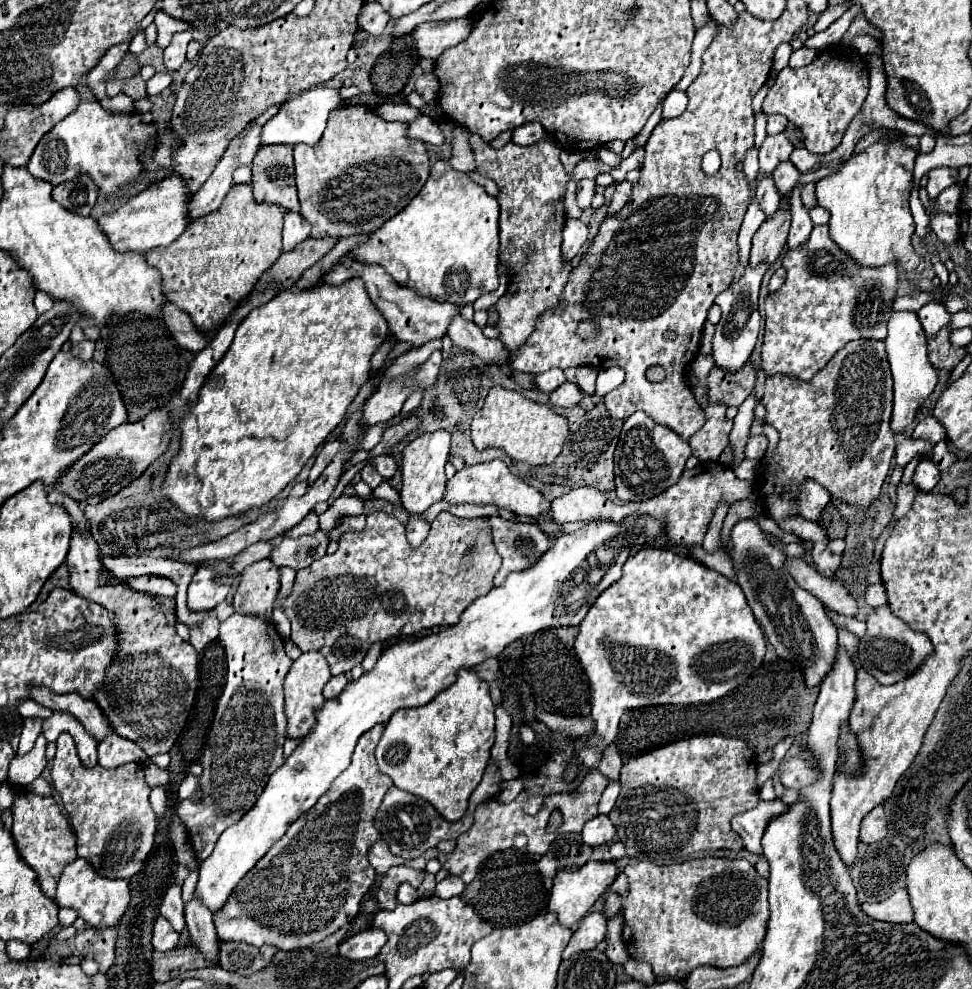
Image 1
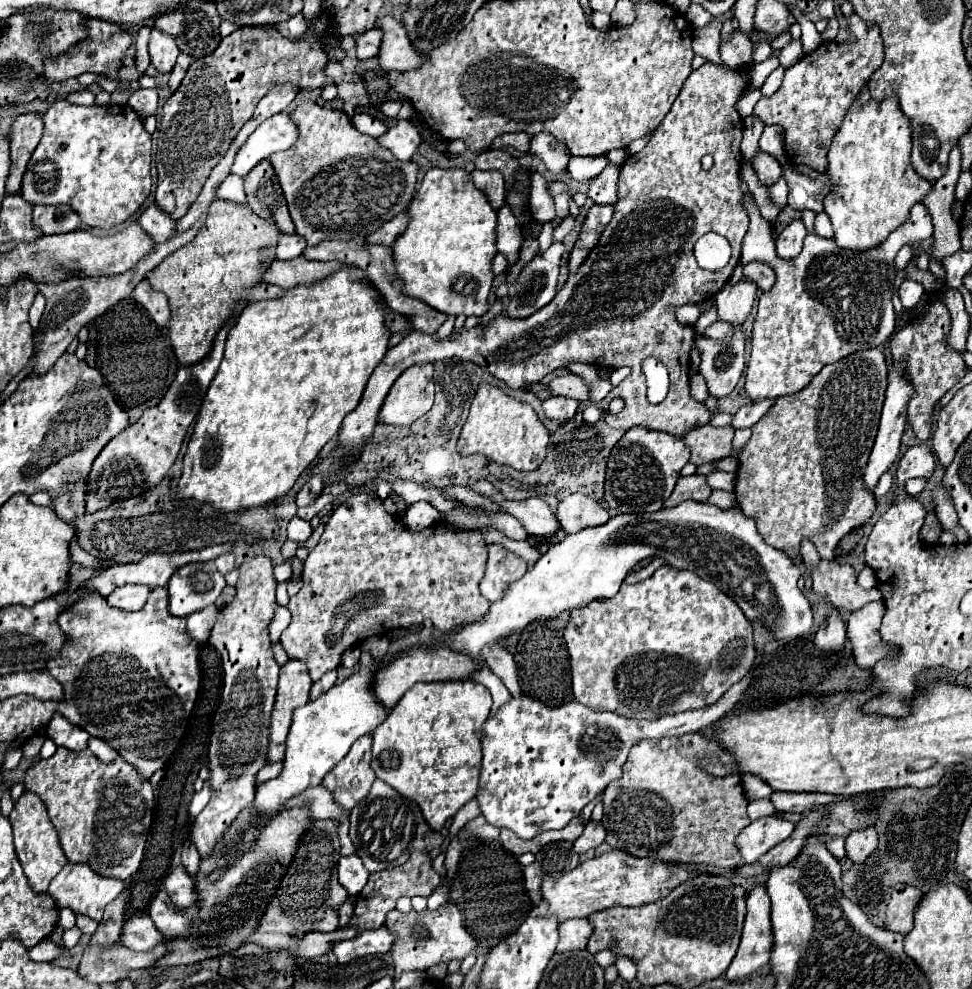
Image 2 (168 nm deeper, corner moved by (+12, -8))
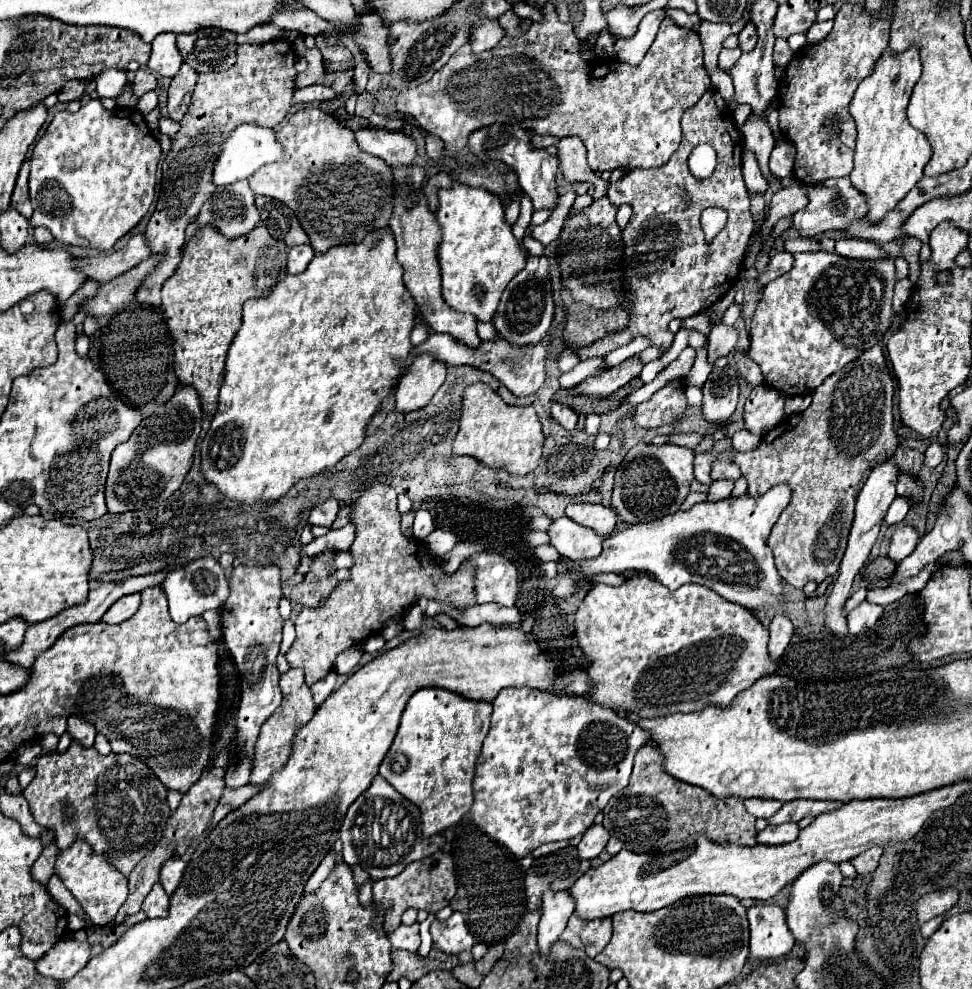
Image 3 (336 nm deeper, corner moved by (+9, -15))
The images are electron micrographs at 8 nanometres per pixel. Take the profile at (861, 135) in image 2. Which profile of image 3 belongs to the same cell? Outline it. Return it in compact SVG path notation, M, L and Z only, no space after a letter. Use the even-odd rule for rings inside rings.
M912 46L898 56L886 50L876 62L874 72L860 82L850 102L850 114L858 130L850 182L866 198L868 212L864 218L870 224L882 220L884 214L890 212L924 178L924 166L932 156L926 136L906 118L908 100L920 74L922 64L918 48Z

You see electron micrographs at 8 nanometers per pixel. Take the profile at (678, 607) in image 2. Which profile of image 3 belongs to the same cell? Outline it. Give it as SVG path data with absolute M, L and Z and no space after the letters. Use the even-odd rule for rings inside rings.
M646 574L632 576L618 588L594 584L576 610L574 632L578 648L588 660L586 674L592 684L588 698L624 718L636 714L646 720L676 712L700 712L708 706L726 706L738 692L750 688L764 674L774 672L766 648L768 630L762 622L748 608L726 602L700 584L684 584L670 592Z

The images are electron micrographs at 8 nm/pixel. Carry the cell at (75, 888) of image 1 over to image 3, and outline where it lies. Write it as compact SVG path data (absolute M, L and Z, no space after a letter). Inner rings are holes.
M74 842L66 852L58 852L55 874L62 878L64 886L72 892L96 926L110 924L118 914L118 908L126 902L128 878L124 878L116 868L110 868L106 858L94 854L86 842Z

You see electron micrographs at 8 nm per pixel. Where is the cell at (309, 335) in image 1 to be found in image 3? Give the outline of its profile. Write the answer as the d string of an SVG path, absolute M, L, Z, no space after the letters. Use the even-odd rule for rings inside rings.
M382 228L382 232L372 232L370 236L366 236L366 240L362 240L362 244L352 244L352 246L346 244L346 246L330 248L324 254L316 254L302 274L296 274L296 276L288 274L264 298L250 298L244 304L242 328L234 336L228 350L226 376L220 388L218 410L212 418L208 434L200 442L200 468L206 482L214 484L224 496L228 496L234 502L250 504L256 500L276 500L284 496L298 480L310 478L314 474L320 474L332 468L348 452L356 450L358 444L362 442L368 420L378 412L380 402L390 394L394 378L400 374L404 360L412 348L410 332L414 328L414 308L416 308L414 298L410 296L410 292L406 290L402 282L402 266L396 260L396 244L388 228Z

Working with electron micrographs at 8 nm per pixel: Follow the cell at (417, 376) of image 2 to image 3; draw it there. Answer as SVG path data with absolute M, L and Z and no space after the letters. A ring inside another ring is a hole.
M420 356L420 360L414 360L414 364L406 370L406 374L396 386L396 410L408 414L418 408L424 408L434 398L444 378L446 364L438 362L432 356Z

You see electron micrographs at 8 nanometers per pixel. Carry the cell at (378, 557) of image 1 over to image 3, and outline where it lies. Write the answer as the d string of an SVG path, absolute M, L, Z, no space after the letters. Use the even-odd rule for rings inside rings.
M370 484L360 494L352 504L350 518L350 524L356 526L356 538L348 550L354 558L350 580L342 580L316 608L302 606L296 616L296 640L286 652L286 660L290 666L304 670L308 686L322 680L332 670L340 652L364 644L370 636L380 632L390 618L404 616L422 596L438 604L454 604L460 612L478 604L474 564L464 560L456 572L446 574L428 554L424 542L402 534L396 496L396 490L388 484Z

